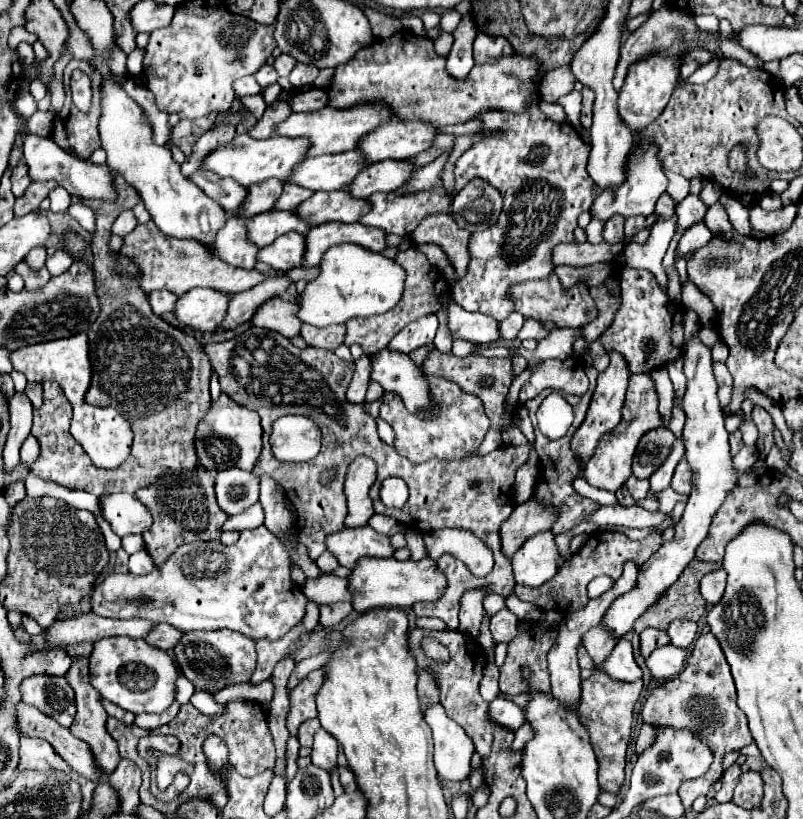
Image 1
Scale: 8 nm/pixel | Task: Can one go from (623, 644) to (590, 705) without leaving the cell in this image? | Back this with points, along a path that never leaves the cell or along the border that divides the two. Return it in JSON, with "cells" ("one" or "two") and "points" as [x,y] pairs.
{"cells":"two","points":[[582,681],[588,679],[597,671],[603,671],[603,673],[617,681],[635,682],[636,680],[642,680]]}

